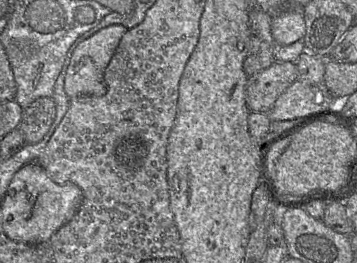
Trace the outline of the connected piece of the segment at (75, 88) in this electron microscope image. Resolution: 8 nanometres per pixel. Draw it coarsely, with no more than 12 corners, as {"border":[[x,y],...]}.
{"border":[[113,24],[77,46],[70,99],[103,96],[105,70],[127,31]]}

